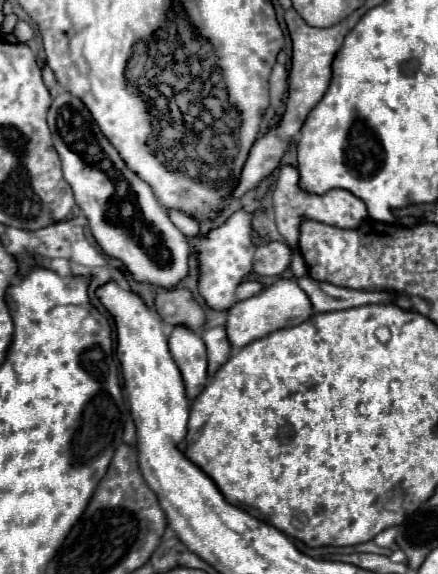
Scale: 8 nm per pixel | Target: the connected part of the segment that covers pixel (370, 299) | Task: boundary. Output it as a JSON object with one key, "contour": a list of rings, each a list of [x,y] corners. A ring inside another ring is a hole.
{"contour":[[[304,275],[298,279],[298,285],[308,293],[310,301],[314,303],[314,309],[318,313],[326,311],[340,311],[370,303],[390,303],[396,299],[394,291],[358,291],[358,289],[346,289],[338,287],[326,281],[316,281],[310,275]]]}

